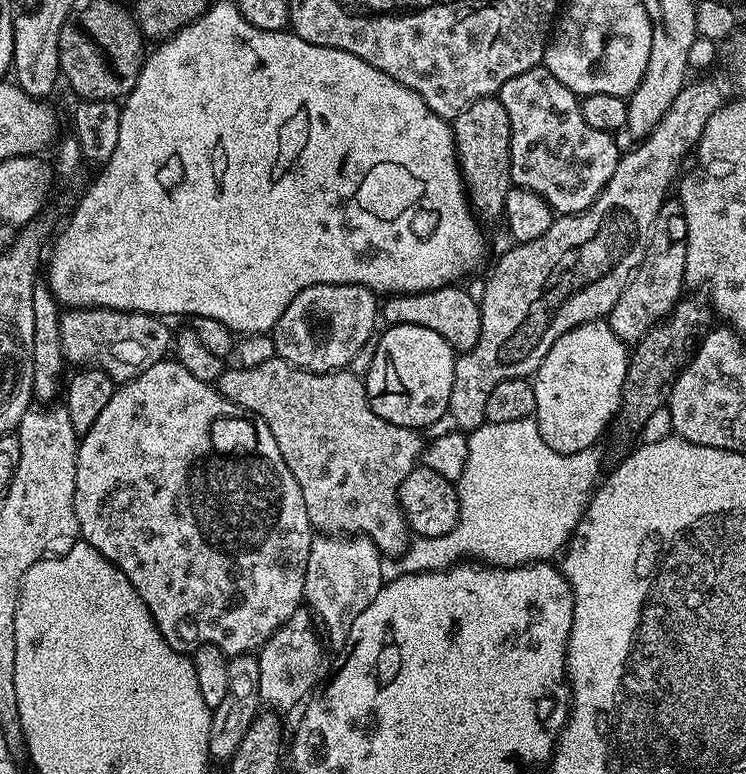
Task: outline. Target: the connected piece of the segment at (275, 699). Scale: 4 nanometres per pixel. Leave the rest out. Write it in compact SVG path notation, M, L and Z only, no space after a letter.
M301 610L278 629L278 631L265 642L264 647L258 652L258 690L261 701L269 709L281 710L280 708L292 708L295 704L303 705L313 695L317 687L316 679L320 676L320 663L324 660L324 648L321 633L314 623L311 611Z

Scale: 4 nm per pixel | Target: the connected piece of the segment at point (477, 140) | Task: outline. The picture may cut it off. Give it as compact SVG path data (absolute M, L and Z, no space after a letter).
M496 96L475 100L451 121L451 125L452 140L456 144L456 161L460 163L460 175L464 177L464 187L471 203L479 211L481 208L486 215L499 217L504 211L506 194L514 187L510 174L510 114L506 114L506 106L502 106Z

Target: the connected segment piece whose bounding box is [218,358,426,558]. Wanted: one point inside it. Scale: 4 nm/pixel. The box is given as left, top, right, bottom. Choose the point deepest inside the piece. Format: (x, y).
(350, 464)

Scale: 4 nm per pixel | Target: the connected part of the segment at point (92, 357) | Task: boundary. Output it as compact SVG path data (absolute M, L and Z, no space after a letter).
M70 308L61 311L58 334L69 365L100 368L111 380L138 378L169 355L174 336L163 319L149 312L119 312L113 308Z

